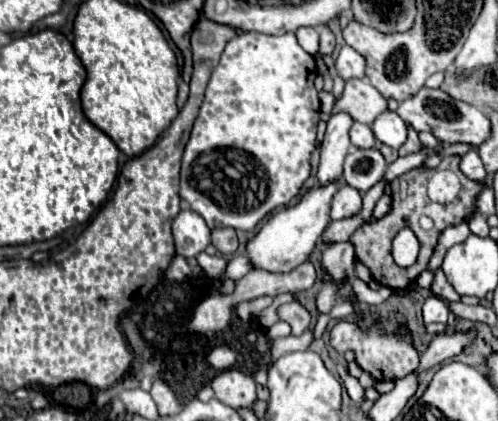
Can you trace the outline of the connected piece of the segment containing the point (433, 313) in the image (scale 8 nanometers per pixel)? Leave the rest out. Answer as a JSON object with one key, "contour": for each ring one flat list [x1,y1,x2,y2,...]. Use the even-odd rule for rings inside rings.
{"contour":[[428,296,424,306,422,306,422,318,424,322,446,322,450,310,448,310,448,304,438,298,438,296]]}

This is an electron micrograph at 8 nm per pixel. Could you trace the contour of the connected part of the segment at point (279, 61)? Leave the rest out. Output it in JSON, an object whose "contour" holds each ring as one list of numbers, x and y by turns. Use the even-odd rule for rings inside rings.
{"contour":[[240,32,238,36,234,36,226,44,226,48,222,52,222,58,220,58,220,64,216,66,216,70,212,72,212,78,208,82,206,98,200,106,198,118,196,118,192,134,190,134,190,140,186,144,184,158,182,158,182,172,180,172,182,200,186,200,188,206,206,220,208,228,226,228,226,226,230,226,234,230,254,230,254,226,266,214,270,214,274,208,280,208,280,206,288,204,300,192,302,184,310,176,310,156,312,156,314,142,316,142,316,124,320,120,320,100,318,100,318,92,314,88,316,74,318,74,318,68,316,68,314,56,310,56,308,52,302,50,302,46,298,44,298,40,292,32,280,34,280,36,268,36,268,34,260,34,260,32]]}

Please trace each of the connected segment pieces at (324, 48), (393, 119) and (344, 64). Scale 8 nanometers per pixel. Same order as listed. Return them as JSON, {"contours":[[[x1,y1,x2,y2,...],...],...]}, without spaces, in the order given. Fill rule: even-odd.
{"contours":[[[320,26,320,54,332,54,334,52,334,34,328,26]],[[392,110,382,112,376,118,372,130,374,130,376,140,380,140,382,144,388,144,388,146,392,146,396,150,406,142,406,136,408,136,408,126]],[[344,44,338,52,338,58,334,62,334,72,342,78,342,80,350,80,350,78,364,78,364,56,360,56,354,48,350,48,348,44]]]}

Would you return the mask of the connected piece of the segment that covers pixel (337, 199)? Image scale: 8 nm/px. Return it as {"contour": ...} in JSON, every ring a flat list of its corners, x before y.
{"contour":[[342,184,336,196,332,198,332,220,356,216,360,210,362,210,362,194,356,188]]}

